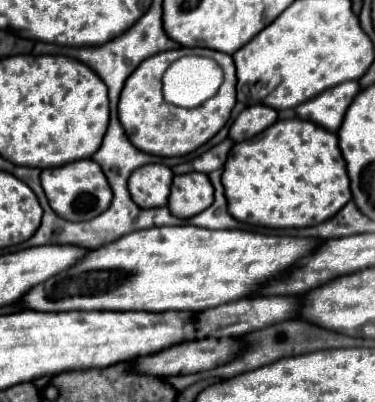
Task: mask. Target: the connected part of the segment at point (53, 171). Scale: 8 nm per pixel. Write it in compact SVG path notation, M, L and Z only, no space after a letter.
M77 160L73 164L65 164L61 168L47 168L41 174L41 184L47 194L49 206L61 218L71 220L71 222L91 220L91 218L99 216L101 212L105 212L111 204L109 182L107 182L101 166L97 166L97 162L93 162L93 160Z

